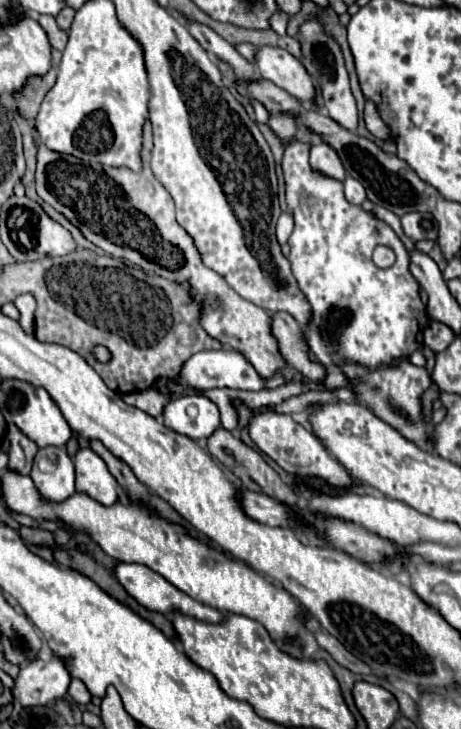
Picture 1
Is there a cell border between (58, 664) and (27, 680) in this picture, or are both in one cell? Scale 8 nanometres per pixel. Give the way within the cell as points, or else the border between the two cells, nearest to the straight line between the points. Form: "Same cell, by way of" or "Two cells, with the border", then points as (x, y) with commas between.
Same cell, by way of (41, 675)

